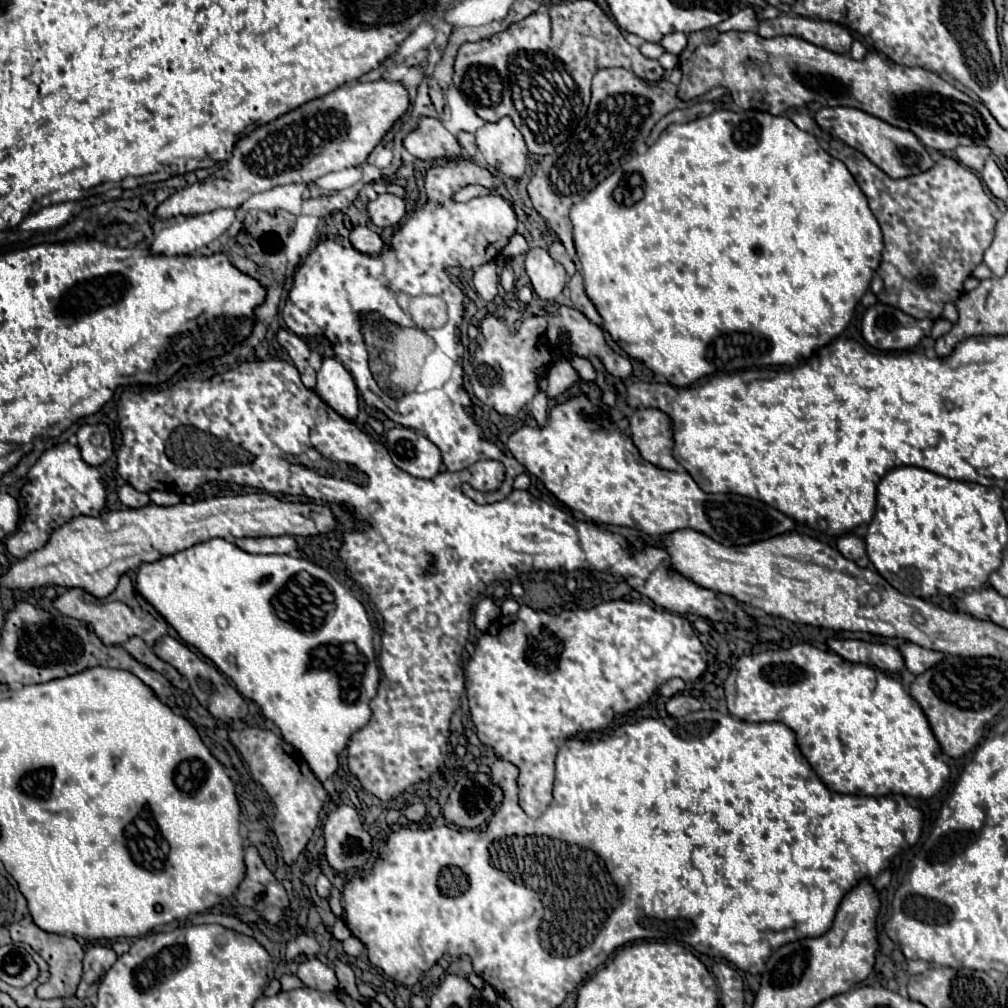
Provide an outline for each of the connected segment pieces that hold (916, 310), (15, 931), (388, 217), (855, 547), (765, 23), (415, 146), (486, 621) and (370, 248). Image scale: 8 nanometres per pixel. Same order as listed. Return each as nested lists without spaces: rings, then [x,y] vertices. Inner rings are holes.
[[[838,138],[830,142],[830,154],[846,164],[846,168],[852,172],[854,180],[858,182],[860,190],[866,194],[868,204],[876,220],[880,222],[880,228],[884,232],[884,250],[882,260],[878,266],[878,276],[884,280],[884,288],[878,294],[878,300],[890,306],[896,306],[914,318],[930,318],[936,320],[942,316],[944,304],[956,302],[964,292],[964,280],[972,274],[972,270],[982,262],[984,250],[990,246],[994,238],[994,226],[996,226],[996,214],[998,206],[992,202],[992,198],[984,192],[982,182],[972,174],[968,168],[960,166],[952,158],[942,158],[936,162],[936,166],[924,174],[892,180],[888,178],[878,166],[874,166],[862,152],[846,146]],[[920,274],[930,274],[936,278],[936,286],[928,288],[916,282]]]
[[[24,916],[20,922],[14,922],[10,926],[10,936],[14,942],[24,942],[28,946],[32,946],[32,950],[36,950],[50,966],[50,978],[46,984],[38,986],[36,996],[38,998],[72,998],[76,992],[76,986],[80,982],[80,974],[82,974],[82,958],[84,952],[80,948],[80,944],[72,938],[72,936],[64,936],[64,934],[48,934],[44,930],[40,930],[30,916]]]
[[[380,194],[378,200],[368,202],[368,214],[372,222],[378,228],[388,228],[396,226],[404,216],[406,216],[406,204],[402,198],[392,196],[392,194]]]
[[[854,534],[842,536],[838,540],[838,550],[840,550],[840,554],[844,554],[844,558],[856,562],[860,568],[870,566],[870,560],[868,560],[868,554],[864,550],[864,540],[862,538],[858,538]]]
[[[778,16],[774,20],[762,20],[758,34],[762,38],[774,38],[774,36],[796,36],[810,44],[828,48],[836,54],[850,54],[852,46],[852,34],[848,28],[836,24],[836,22],[824,22],[824,20],[812,20],[804,16]]]
[[[420,118],[420,126],[410,132],[404,140],[404,148],[426,162],[434,160],[452,160],[462,156],[462,146],[456,136],[452,136],[440,120],[436,118]]]
[[[490,597],[483,598],[475,610],[474,625],[477,629],[484,632],[492,622],[501,616],[501,609],[498,608]]]
[[[358,226],[350,232],[350,242],[358,252],[382,252],[384,244],[376,232],[372,232],[366,226]]]

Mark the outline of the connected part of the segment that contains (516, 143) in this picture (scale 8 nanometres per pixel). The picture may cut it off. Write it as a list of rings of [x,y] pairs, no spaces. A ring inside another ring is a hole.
[[[502,118],[494,124],[486,122],[476,132],[476,144],[490,168],[514,182],[520,182],[528,166],[528,150],[520,130],[510,118]]]

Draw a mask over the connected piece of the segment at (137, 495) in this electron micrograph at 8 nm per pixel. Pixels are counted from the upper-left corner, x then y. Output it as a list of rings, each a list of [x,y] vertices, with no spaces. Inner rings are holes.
[[[124,484],[124,486],[118,488],[118,498],[120,498],[120,502],[122,502],[124,506],[128,506],[128,508],[140,508],[140,506],[150,504],[148,494],[134,490],[130,484]]]

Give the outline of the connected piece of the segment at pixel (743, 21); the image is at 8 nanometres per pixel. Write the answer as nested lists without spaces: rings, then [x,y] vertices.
[[[744,8],[740,10],[740,14],[734,14],[732,18],[728,18],[728,22],[720,22],[720,26],[716,26],[718,32],[730,32],[730,30],[738,30],[738,32],[748,32],[748,30],[756,30],[758,20],[752,8]]]

